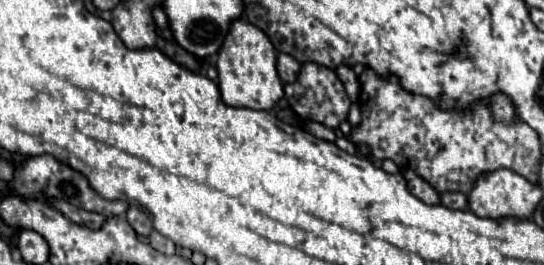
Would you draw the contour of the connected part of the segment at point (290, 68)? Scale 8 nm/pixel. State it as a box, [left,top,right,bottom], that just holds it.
[277,53,301,83]

